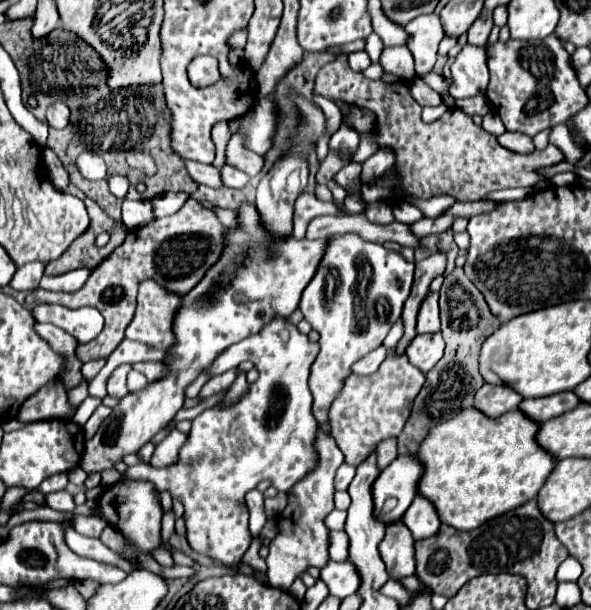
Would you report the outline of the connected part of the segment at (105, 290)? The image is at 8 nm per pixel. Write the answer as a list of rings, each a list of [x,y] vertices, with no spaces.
[[[188,198],[186,204],[172,216],[152,220],[150,224],[128,232],[124,242],[90,274],[90,280],[76,292],[50,292],[44,288],[36,288],[28,294],[30,300],[60,304],[68,308],[78,306],[96,306],[106,318],[104,330],[100,336],[90,340],[88,344],[80,344],[76,354],[82,362],[108,358],[116,346],[124,340],[124,330],[130,324],[136,310],[136,292],[142,280],[156,280],[170,292],[178,292],[178,296],[190,292],[204,272],[218,260],[222,252],[222,224],[216,214],[204,206],[200,206],[194,198]]]

